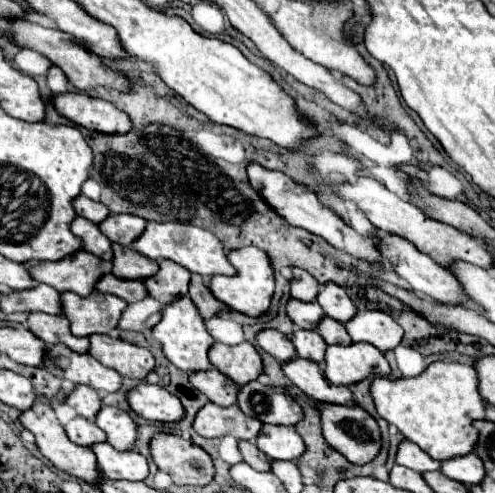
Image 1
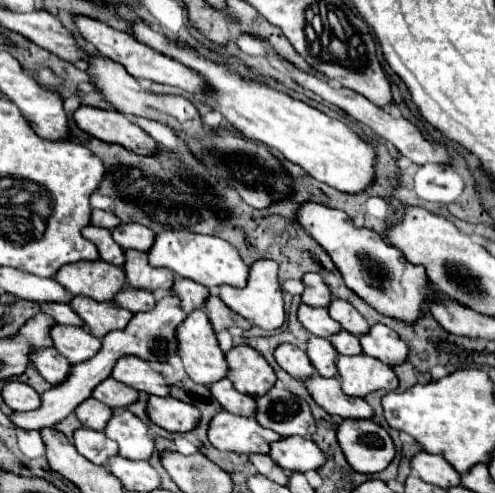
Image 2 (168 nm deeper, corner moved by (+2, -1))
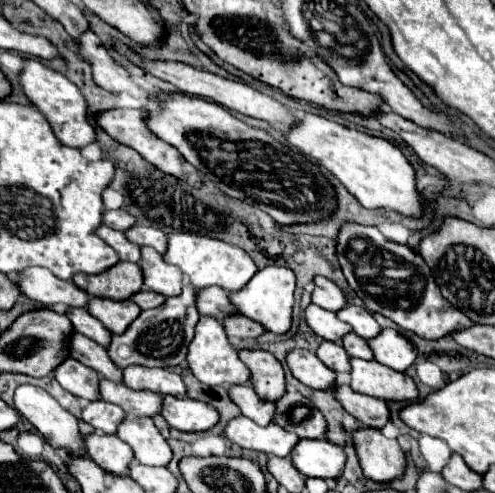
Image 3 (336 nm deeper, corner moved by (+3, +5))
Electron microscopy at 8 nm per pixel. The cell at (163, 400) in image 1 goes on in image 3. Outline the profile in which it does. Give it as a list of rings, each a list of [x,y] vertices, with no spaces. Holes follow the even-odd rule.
[[[164,396],[160,414],[164,416],[170,428],[184,430],[184,432],[208,430],[218,422],[218,412],[210,404],[192,398]]]

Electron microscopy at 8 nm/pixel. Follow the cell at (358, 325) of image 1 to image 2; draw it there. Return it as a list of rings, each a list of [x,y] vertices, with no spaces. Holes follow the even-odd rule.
[[[383,324],[371,326],[369,334],[361,336],[359,340],[367,356],[377,358],[387,366],[397,366],[407,360],[407,354],[409,354],[407,344],[397,336],[397,332],[393,332]]]

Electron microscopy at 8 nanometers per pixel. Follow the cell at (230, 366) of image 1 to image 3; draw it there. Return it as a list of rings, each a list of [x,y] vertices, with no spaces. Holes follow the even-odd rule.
[[[240,350],[240,360],[250,370],[250,386],[262,400],[278,400],[284,392],[282,364],[266,350]]]

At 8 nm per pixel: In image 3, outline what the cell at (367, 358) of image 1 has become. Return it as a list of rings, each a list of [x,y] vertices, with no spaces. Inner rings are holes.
[[[352,358],[352,382],[350,388],[354,392],[374,396],[380,400],[416,400],[418,390],[410,376],[396,372],[376,360],[360,360]]]

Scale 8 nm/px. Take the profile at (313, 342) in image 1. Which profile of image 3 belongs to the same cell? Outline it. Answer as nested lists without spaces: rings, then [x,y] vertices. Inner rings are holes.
[[[322,340],[316,356],[334,372],[350,372],[350,356],[346,354],[346,350],[342,348],[340,342],[330,342],[330,340]]]

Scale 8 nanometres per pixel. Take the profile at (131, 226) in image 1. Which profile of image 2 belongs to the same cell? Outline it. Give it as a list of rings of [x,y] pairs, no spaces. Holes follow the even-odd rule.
[[[121,224],[113,230],[113,240],[125,250],[151,250],[151,242],[155,242],[155,232],[147,230],[147,226],[139,224]]]

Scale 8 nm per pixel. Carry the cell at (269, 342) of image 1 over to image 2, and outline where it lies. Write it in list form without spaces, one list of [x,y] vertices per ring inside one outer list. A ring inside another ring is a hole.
[[[281,344],[275,350],[275,360],[287,374],[291,374],[297,380],[307,380],[315,372],[307,354],[293,344]]]

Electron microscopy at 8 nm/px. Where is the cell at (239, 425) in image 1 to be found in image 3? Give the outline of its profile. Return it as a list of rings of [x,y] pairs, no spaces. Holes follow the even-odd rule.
[[[246,416],[232,418],[224,428],[224,436],[240,448],[274,456],[288,456],[294,444],[300,440],[298,436],[294,436],[294,432],[286,432],[276,424],[258,426]]]

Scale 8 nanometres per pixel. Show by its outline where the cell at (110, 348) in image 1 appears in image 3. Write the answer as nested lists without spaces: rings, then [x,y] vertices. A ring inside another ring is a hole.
[[[126,366],[122,370],[124,384],[134,390],[152,390],[156,394],[186,396],[186,386],[182,378],[164,368],[144,368],[144,366]]]

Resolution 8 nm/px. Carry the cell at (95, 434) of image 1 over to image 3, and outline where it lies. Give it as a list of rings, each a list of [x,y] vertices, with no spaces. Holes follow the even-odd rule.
[[[94,432],[84,436],[84,446],[86,446],[86,454],[106,472],[128,474],[126,464],[130,464],[134,456],[130,452],[130,446],[122,442],[118,436]]]

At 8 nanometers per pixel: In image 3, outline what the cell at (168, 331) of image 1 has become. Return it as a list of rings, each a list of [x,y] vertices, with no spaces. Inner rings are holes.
[[[202,316],[200,322],[196,324],[196,332],[194,332],[194,338],[188,346],[186,360],[188,360],[192,374],[202,384],[208,384],[208,386],[226,386],[228,388],[230,384],[246,384],[250,378],[248,368],[244,366],[244,362],[240,362],[238,352],[228,342],[222,324],[212,316]]]

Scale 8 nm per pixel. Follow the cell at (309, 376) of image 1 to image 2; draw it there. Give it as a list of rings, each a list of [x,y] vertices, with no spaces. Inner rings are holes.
[[[313,374],[309,380],[305,380],[305,386],[313,400],[331,416],[339,416],[343,420],[371,420],[375,416],[373,408],[363,398],[351,398],[343,394],[339,380],[335,378],[323,378],[319,374]]]

